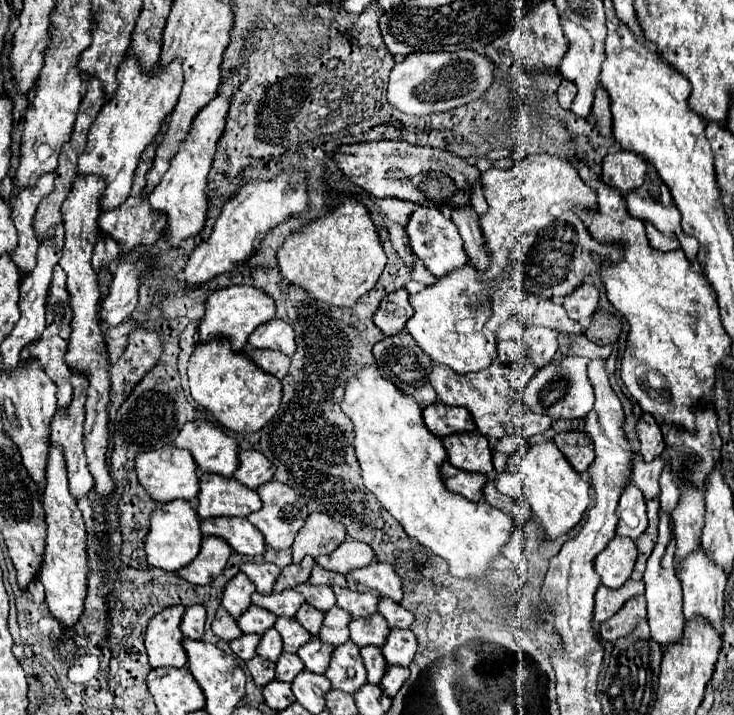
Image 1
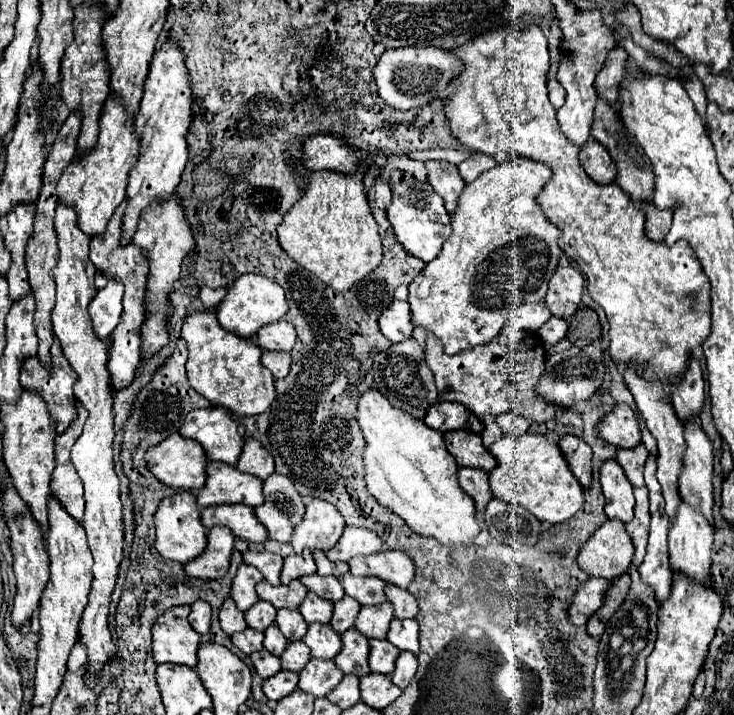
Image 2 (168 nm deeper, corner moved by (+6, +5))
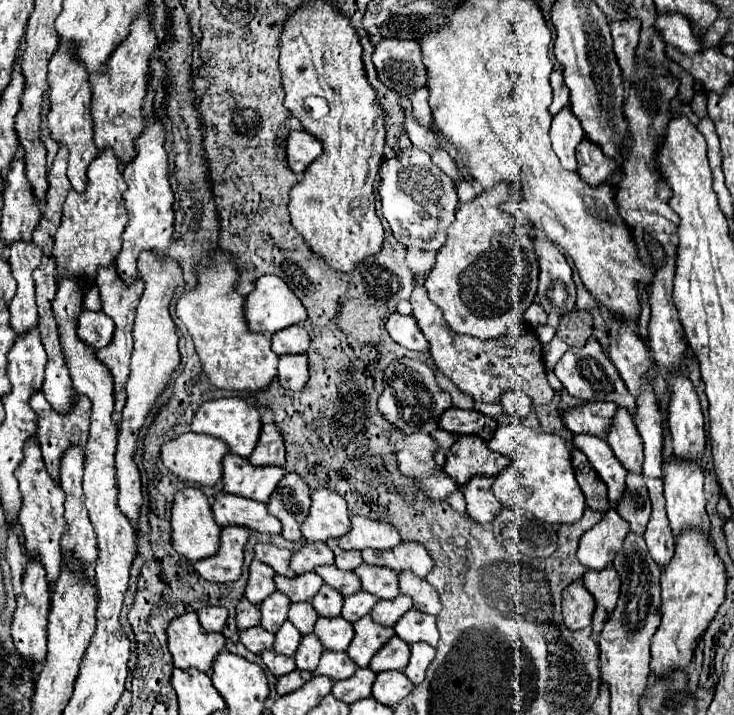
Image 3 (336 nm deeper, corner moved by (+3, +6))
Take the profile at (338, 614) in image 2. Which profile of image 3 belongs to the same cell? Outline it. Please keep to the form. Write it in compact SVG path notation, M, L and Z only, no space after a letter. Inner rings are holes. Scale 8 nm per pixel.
M364 590L352 594L352 596L346 596L344 598L344 608L342 608L342 616L348 620L348 622L356 622L358 618L362 618L364 614L368 614L374 604L378 602L380 598L378 596L372 596Z

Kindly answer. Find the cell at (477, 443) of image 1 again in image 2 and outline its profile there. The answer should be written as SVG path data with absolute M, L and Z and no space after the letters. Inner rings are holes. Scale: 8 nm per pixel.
M447 431L443 433L447 451L455 457L459 467L479 467L483 471L491 471L495 467L495 459L483 447L481 437L471 431Z

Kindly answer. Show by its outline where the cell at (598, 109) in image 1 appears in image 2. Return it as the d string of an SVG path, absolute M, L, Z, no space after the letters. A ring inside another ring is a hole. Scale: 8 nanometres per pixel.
M617 45L609 53L609 59L607 59L605 67L597 73L595 91L597 91L599 97L605 97L605 101L609 101L609 105L617 103L619 85L621 85L621 79L625 75L625 61L627 61L627 53L625 53L625 49L621 49Z

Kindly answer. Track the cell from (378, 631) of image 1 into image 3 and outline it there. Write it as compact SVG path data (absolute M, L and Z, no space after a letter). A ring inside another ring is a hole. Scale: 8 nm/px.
M400 594L400 596L396 596L396 600L380 600L380 602L372 608L370 616L372 616L372 620L378 622L378 624L394 626L394 624L400 620L400 616L404 616L412 606L414 606L414 604L412 604L412 598Z

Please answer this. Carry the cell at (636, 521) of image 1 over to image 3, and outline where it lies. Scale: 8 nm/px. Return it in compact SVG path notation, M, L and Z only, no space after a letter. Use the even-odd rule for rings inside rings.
M576 434L572 438L572 446L576 450L580 450L582 454L586 454L588 462L598 472L600 480L608 486L610 506L616 506L620 502L620 498L622 498L622 492L624 492L626 470L616 460L614 452L608 448L608 442L604 438L600 438L600 436Z

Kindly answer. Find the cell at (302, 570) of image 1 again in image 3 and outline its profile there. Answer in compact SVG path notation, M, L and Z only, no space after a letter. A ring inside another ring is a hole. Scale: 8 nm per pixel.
M326 542L304 544L298 552L292 554L292 560L290 560L290 568L296 574L310 572L322 564L334 564L334 552L326 546Z

